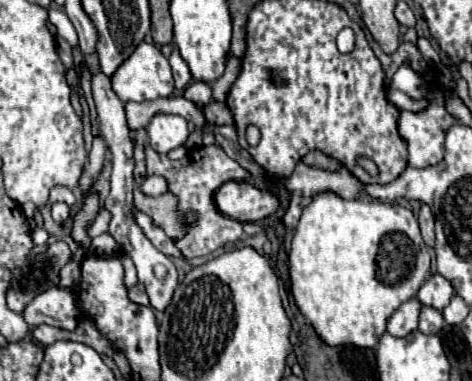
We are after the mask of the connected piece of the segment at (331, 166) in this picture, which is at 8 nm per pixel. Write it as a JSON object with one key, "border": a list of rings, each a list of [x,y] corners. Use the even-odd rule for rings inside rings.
{"border":[[[311,151],[303,157],[303,163],[309,165],[309,167],[315,167],[315,169],[325,169],[325,171],[339,171],[341,163],[333,157],[327,157],[323,155],[321,151]]]}

